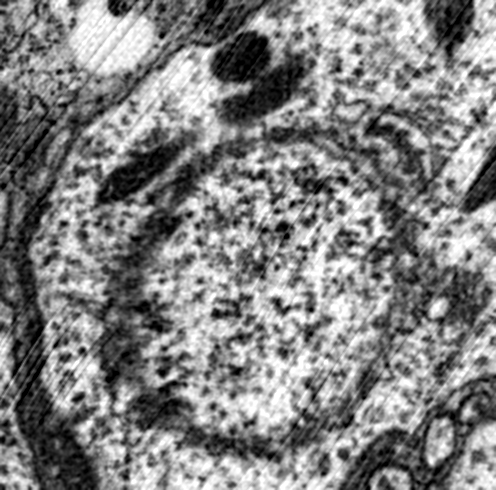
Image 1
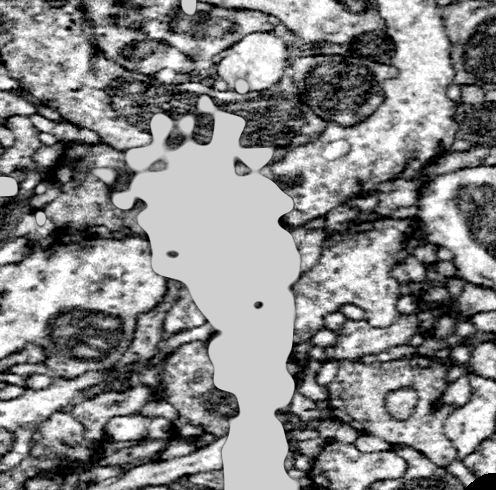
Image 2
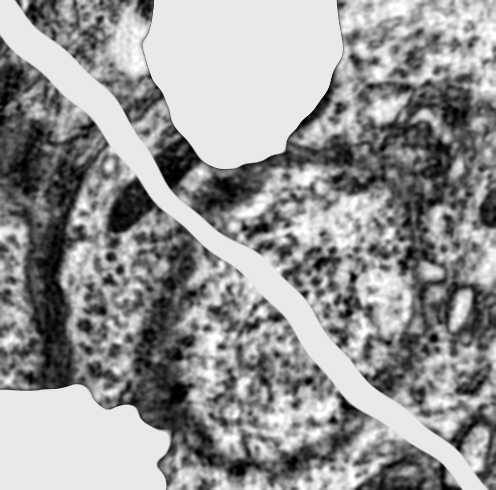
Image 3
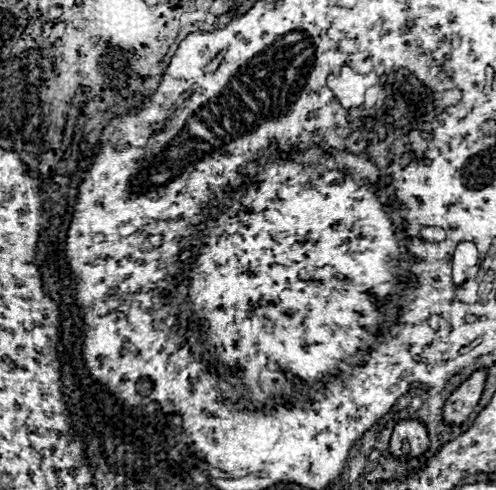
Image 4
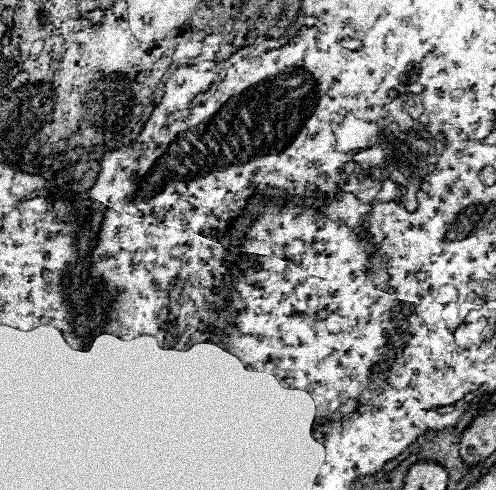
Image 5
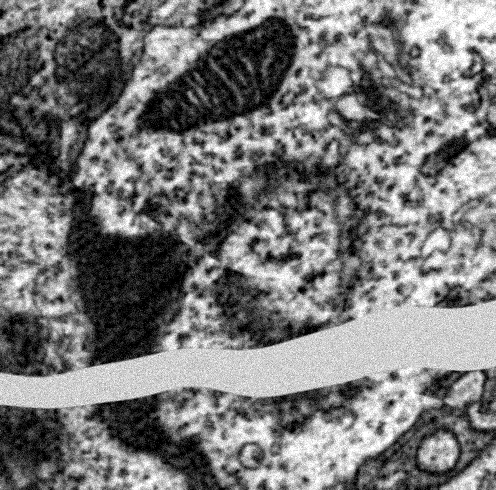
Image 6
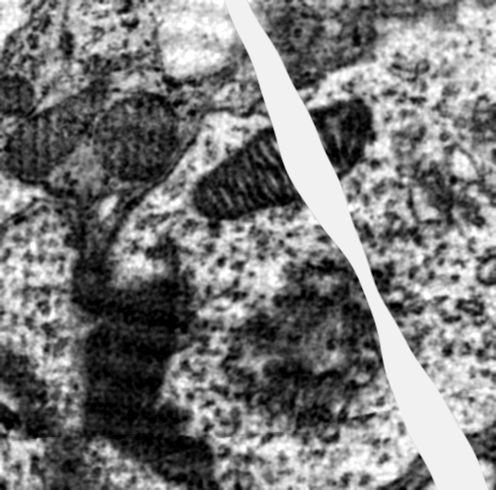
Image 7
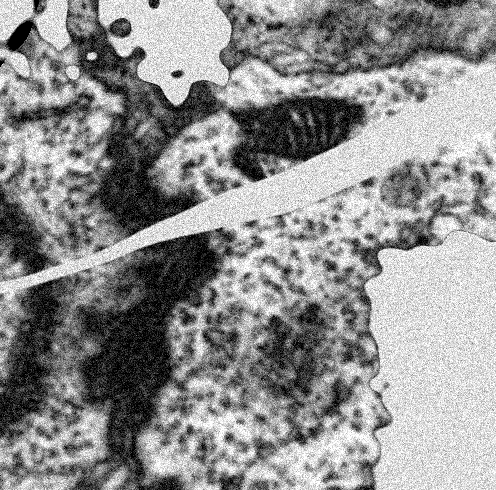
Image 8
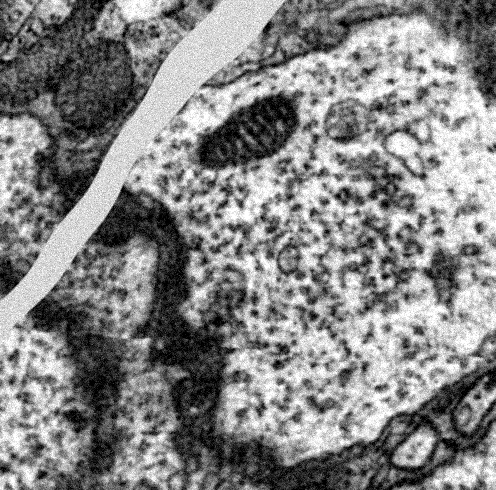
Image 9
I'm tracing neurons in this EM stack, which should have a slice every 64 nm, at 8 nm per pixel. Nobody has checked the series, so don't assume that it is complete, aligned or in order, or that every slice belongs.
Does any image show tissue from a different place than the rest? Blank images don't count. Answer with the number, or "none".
2

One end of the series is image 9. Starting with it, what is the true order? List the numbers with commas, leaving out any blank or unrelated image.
9, 8, 7, 6, 5, 4, 3, 1

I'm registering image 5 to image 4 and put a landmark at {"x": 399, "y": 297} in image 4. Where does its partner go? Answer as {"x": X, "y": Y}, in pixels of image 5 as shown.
{"x": 410, "y": 344}

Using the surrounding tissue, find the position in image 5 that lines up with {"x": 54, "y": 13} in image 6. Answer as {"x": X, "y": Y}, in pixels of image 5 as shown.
{"x": 81, "y": 59}

